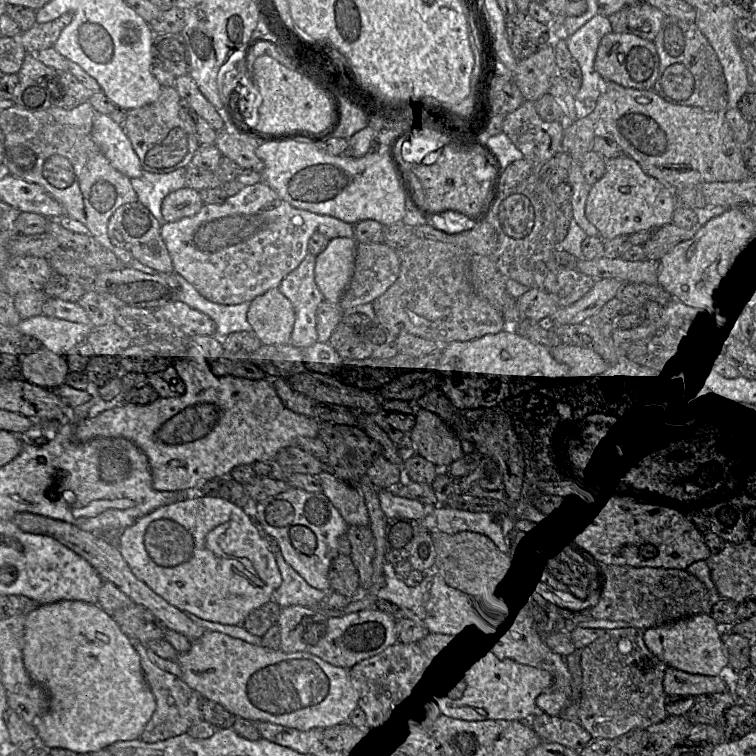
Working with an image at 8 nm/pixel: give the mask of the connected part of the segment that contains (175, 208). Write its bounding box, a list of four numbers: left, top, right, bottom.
[161,186,202,222]

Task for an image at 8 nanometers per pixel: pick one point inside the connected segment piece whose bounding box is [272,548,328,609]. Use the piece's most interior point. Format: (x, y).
(294, 590)

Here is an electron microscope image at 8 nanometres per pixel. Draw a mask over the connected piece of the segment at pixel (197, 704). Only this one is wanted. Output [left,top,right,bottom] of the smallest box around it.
[133,642,202,743]

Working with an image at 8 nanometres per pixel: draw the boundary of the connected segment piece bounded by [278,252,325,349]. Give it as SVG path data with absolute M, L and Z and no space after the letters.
M309 252L278 287L290 300L295 312L295 323L288 344L299 349L318 341L316 312L325 299L315 282L315 264L316 256Z

